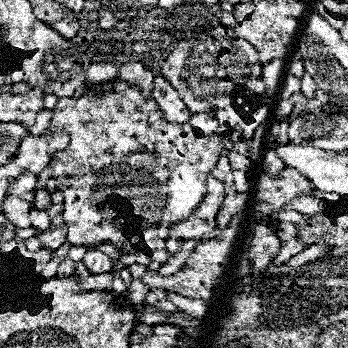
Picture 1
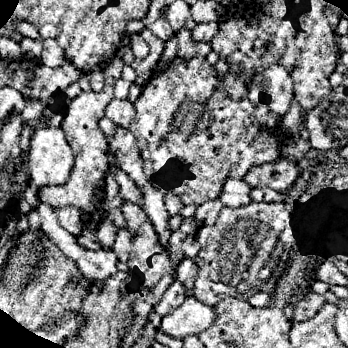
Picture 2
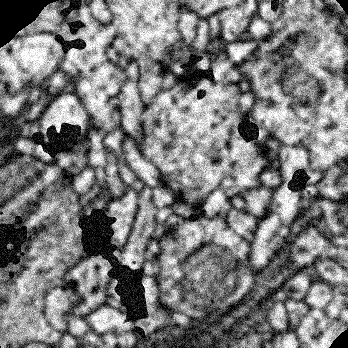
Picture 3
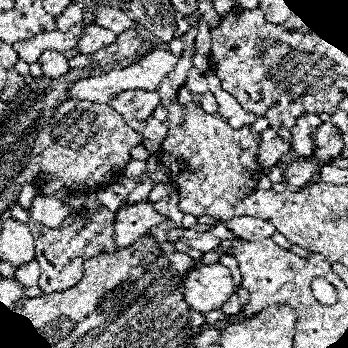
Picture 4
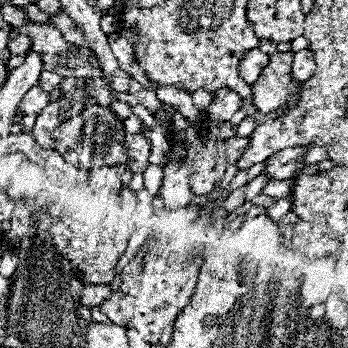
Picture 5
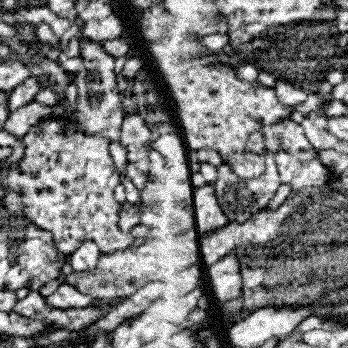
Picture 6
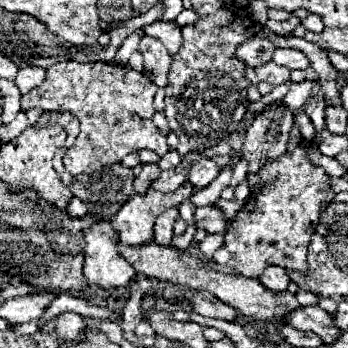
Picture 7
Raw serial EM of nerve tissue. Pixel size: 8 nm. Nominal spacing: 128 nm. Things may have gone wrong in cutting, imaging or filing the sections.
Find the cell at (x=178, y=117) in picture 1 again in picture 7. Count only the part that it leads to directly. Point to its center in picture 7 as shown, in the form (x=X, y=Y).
(x=204, y=171)

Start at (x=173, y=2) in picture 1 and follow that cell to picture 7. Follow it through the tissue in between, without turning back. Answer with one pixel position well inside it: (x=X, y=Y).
(x=255, y=52)

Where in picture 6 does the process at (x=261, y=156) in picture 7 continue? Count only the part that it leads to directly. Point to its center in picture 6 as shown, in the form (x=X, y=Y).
(x=97, y=111)

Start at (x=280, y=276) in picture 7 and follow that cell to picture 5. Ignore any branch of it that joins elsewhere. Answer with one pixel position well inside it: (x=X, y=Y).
(x=251, y=67)

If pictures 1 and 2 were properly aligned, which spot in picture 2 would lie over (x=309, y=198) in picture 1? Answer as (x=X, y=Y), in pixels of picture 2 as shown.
(x=69, y=287)

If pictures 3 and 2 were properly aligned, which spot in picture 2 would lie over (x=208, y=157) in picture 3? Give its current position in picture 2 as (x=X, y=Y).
(x=199, y=145)

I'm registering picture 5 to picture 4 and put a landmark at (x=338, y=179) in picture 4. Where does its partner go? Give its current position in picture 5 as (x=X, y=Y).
(x=298, y=75)

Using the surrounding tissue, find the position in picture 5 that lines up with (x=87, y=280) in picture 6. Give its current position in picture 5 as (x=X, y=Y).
(x=289, y=77)

